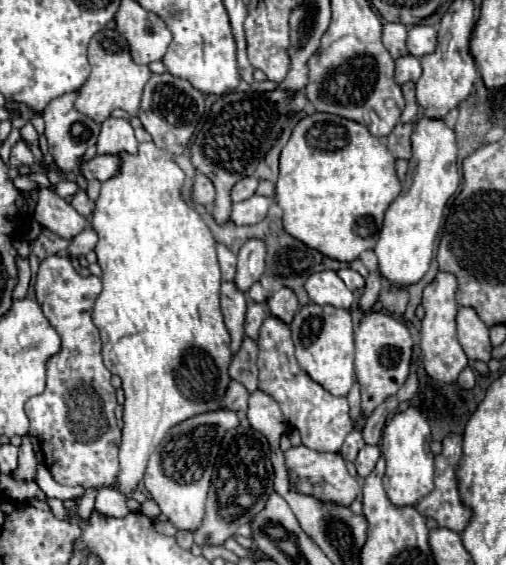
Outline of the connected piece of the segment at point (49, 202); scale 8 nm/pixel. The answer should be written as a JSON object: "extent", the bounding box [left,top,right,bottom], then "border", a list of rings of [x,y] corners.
{"extent":[35,187,87,239],"border":[[[37,187],[35,219],[63,239],[71,239],[87,227],[87,219],[49,187]]]}

